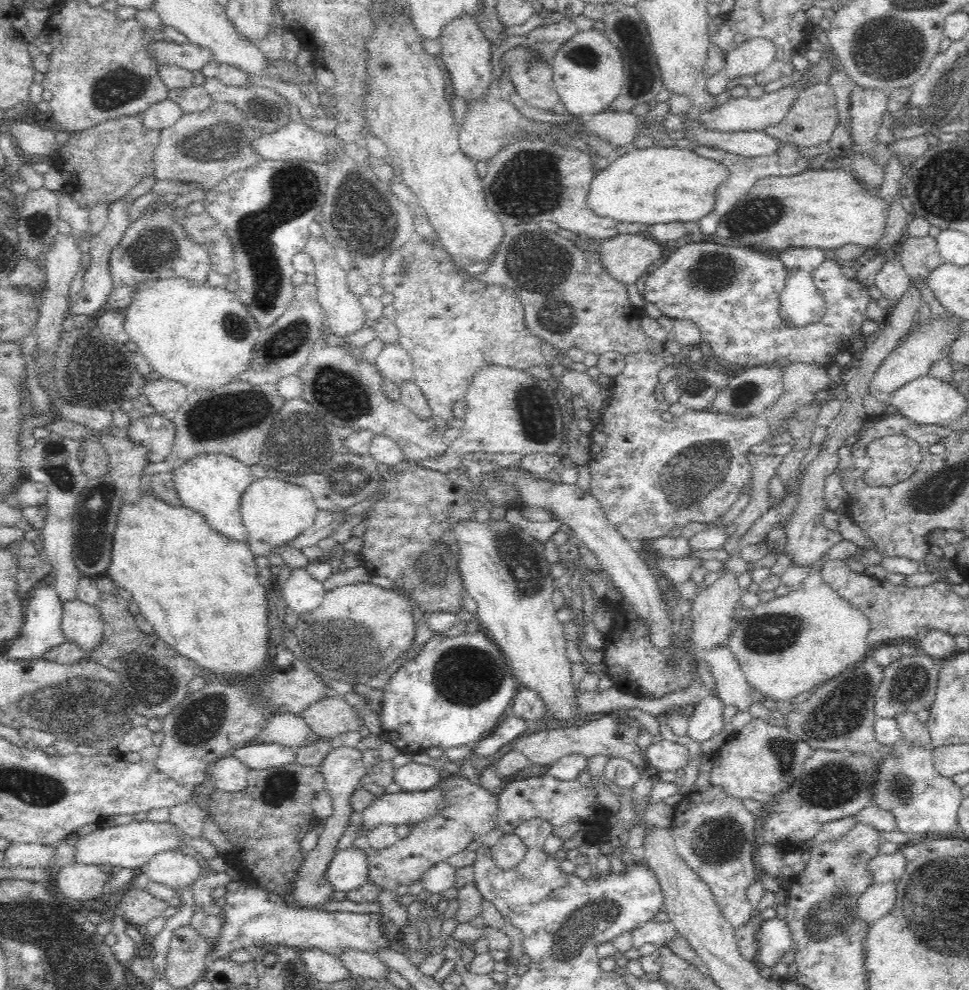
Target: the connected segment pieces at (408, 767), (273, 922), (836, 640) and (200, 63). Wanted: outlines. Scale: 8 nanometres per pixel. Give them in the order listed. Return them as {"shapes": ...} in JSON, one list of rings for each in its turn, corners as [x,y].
{"shapes":[[[[411,761],[396,768],[393,782],[404,791],[423,791],[442,782],[445,776],[442,770],[430,764],[418,764],[418,762]]],[[[232,880],[227,884],[227,893],[224,897],[226,904],[223,907],[222,932],[220,932],[221,936],[217,948],[214,951],[210,950],[209,961],[228,959],[234,950],[240,950],[240,948],[251,950],[268,944],[292,949],[320,948],[323,952],[335,956],[336,959],[340,956],[340,952],[344,952],[348,948],[369,950],[369,952],[376,954],[380,948],[389,945],[386,930],[384,930],[384,922],[387,919],[378,913],[327,912],[317,907],[297,906],[291,902],[290,898],[282,898],[280,895],[271,893],[268,889],[238,880]]],[[[840,515],[837,519],[836,532],[842,536],[842,542],[824,553],[824,559],[818,559],[808,576],[789,594],[759,603],[745,617],[738,618],[726,640],[725,644],[734,653],[750,686],[772,702],[792,700],[802,692],[814,690],[826,680],[836,678],[851,664],[866,658],[871,651],[865,641],[868,619],[840,599],[824,582],[820,572],[825,560],[855,558],[860,548],[874,550],[850,517]]],[[[155,42],[151,45],[151,54],[157,62],[157,66],[162,64],[172,64],[186,68],[191,72],[201,71],[201,69],[214,60],[213,50],[203,48],[196,44],[186,42],[186,44],[175,44],[174,42]]]]}

